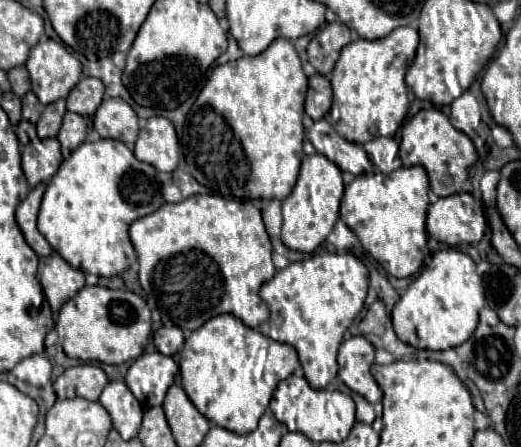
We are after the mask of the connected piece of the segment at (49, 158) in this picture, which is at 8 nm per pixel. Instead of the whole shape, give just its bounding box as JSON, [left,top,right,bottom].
[22,139,62,187]

